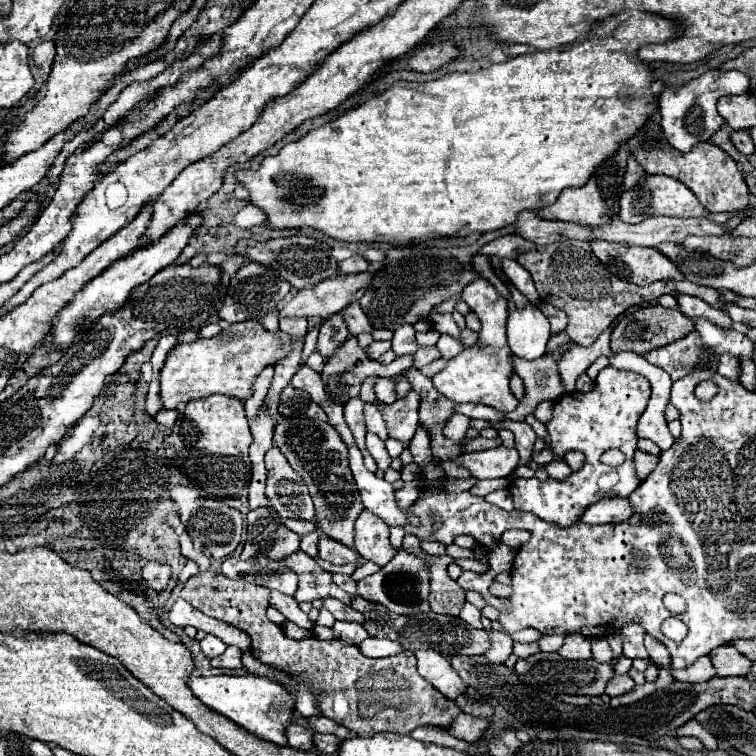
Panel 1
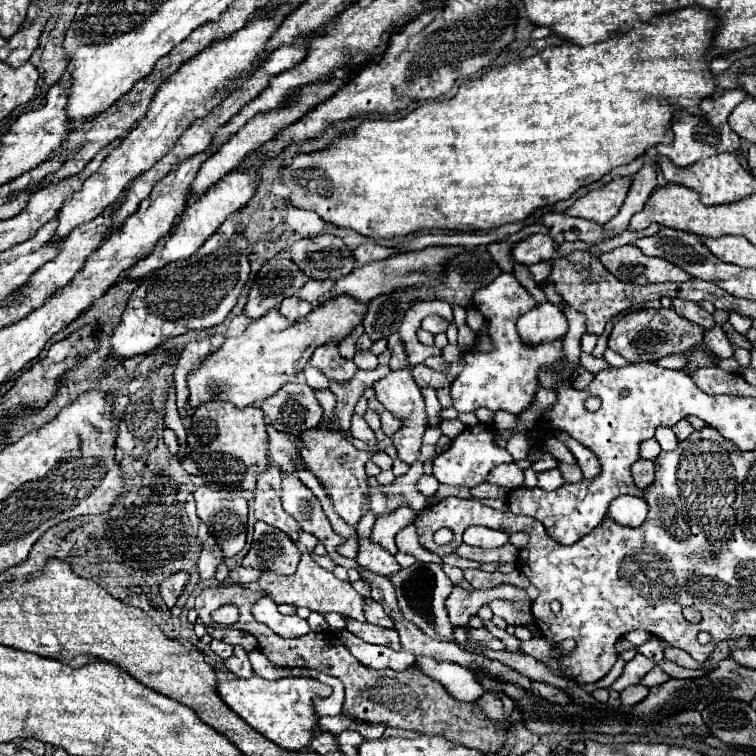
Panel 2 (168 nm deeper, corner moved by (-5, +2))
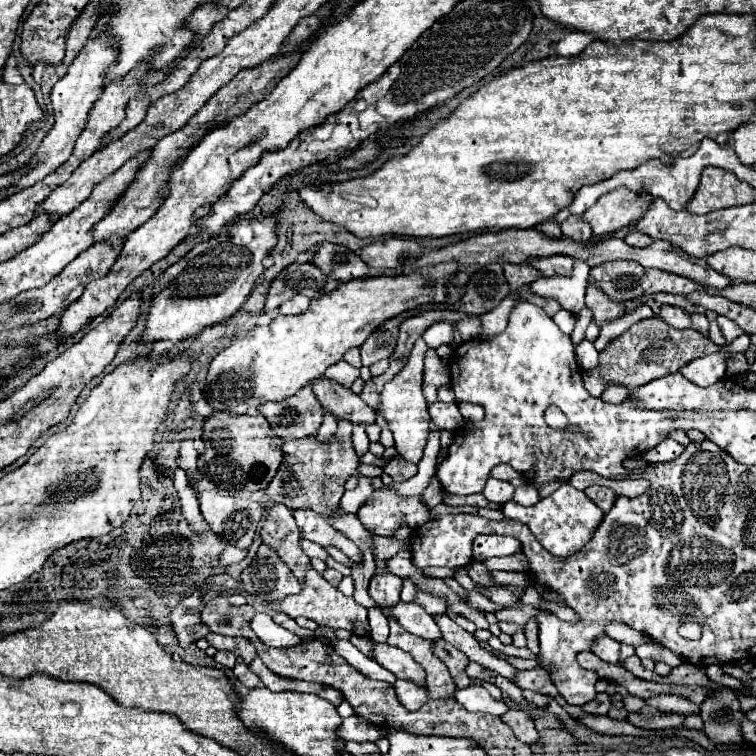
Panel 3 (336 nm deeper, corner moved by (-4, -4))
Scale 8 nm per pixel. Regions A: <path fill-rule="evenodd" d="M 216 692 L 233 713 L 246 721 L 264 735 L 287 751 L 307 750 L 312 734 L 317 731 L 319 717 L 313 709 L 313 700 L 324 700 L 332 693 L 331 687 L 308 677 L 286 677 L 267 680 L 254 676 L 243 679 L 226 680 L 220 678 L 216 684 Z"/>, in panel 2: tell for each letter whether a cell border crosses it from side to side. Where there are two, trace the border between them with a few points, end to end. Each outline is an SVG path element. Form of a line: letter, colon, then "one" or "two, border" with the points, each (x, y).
A: one

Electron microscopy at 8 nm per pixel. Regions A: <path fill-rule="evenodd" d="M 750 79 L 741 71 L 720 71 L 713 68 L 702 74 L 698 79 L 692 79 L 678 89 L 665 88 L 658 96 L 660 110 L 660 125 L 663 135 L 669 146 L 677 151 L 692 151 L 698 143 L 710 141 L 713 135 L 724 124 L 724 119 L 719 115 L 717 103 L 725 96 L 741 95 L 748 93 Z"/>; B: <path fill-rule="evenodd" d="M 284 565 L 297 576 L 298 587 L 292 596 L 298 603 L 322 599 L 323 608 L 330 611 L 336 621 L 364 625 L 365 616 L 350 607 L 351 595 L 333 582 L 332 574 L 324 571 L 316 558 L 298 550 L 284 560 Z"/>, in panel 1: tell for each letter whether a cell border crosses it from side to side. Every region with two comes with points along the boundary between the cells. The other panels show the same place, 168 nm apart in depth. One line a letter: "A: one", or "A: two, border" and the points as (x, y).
A: one
B: two, border (322, 599), (326, 597), (337, 598), (349, 606)

